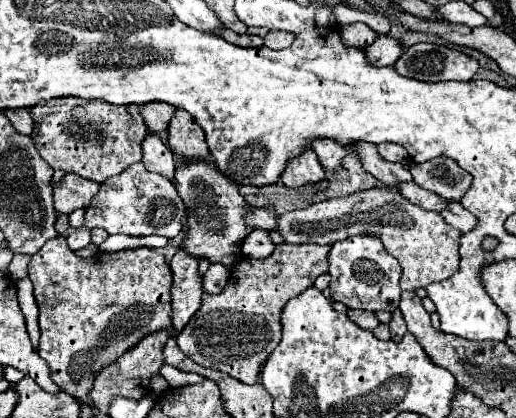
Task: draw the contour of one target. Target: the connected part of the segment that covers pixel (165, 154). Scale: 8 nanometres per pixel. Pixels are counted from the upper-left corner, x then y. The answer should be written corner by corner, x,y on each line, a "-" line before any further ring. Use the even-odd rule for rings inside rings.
153,133
147,135
147,141
143,141
143,165
153,171
163,175
169,181
175,181
175,155
167,145
161,143
161,139

